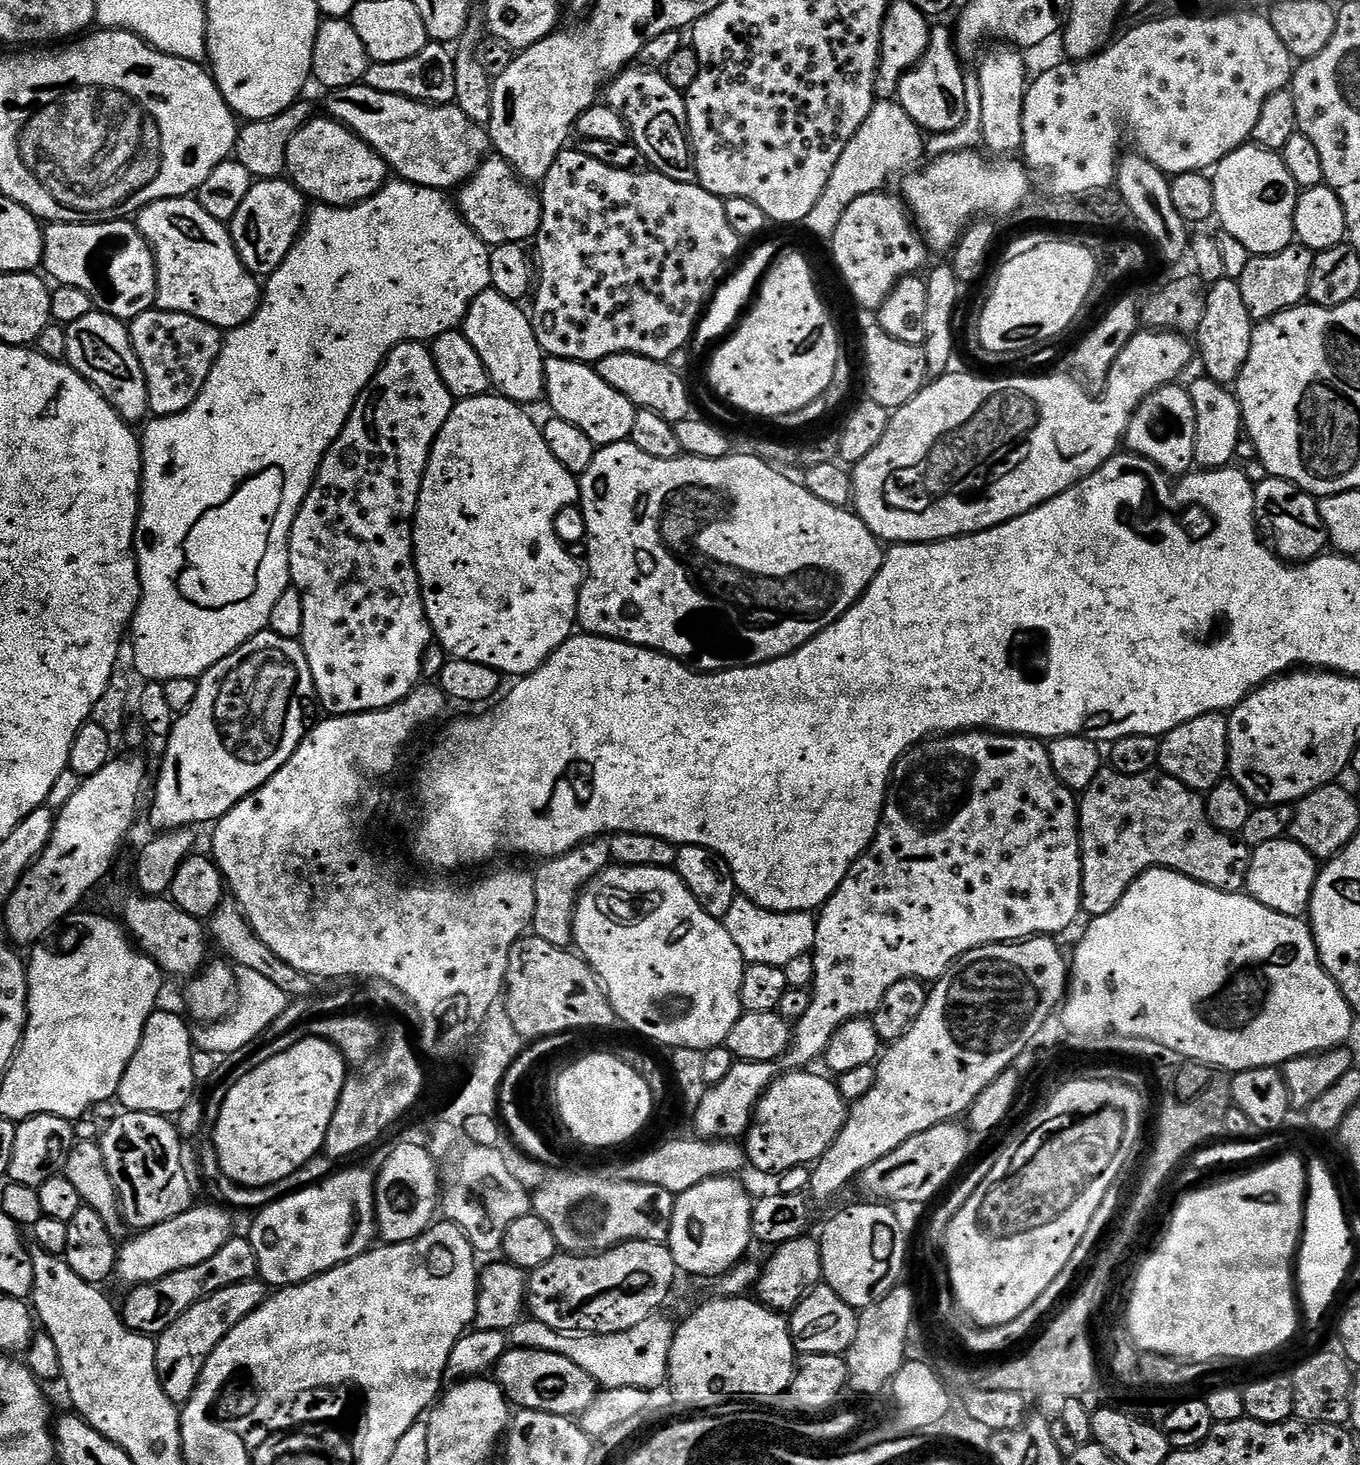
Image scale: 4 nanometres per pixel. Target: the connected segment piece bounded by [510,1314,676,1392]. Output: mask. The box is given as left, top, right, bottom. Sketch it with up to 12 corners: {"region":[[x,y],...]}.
{"region":[[664,1314],[601,1336],[521,1318],[517,1348],[562,1354],[601,1389],[655,1392],[676,1324]]}

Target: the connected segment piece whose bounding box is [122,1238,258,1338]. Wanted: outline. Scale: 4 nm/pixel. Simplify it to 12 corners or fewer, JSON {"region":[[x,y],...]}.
{"region":[[233,1238],[206,1262],[129,1287],[124,1324],[155,1338],[190,1306],[254,1280],[258,1258]]}

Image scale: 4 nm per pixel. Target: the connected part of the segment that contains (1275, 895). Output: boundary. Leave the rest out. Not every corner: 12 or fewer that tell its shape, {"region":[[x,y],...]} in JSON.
{"region":[[1291,838],[1248,857],[1247,895],[1303,917],[1318,861]]}

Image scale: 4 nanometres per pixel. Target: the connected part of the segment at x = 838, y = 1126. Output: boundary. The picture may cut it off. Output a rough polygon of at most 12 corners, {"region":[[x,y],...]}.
{"region":[[788,1070],[756,1103],[749,1165],[811,1166],[848,1121],[827,1075]]}

